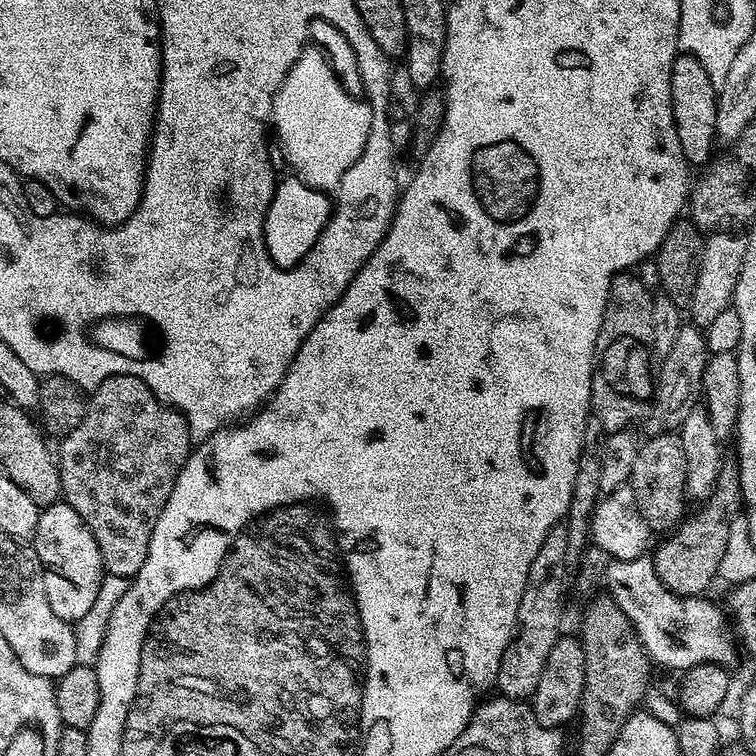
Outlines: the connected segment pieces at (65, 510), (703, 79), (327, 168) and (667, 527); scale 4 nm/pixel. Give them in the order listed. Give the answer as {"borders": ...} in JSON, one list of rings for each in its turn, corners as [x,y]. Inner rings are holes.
{"borders":[[[[57,502],[47,505],[41,511],[34,547],[44,571],[46,602],[50,602],[50,610],[54,610],[54,614],[58,614],[58,618],[63,620],[80,620],[82,614],[87,614],[90,610],[94,597],[98,595],[98,586],[102,586],[106,575],[94,534],[90,534],[86,522],[78,518],[78,510]]],[[[687,54],[677,55],[672,67],[672,113],[676,119],[678,142],[682,142],[682,154],[689,165],[704,166],[713,159],[712,143],[717,143],[716,97],[718,90],[706,74],[706,66],[698,58]]],[[[305,47],[282,86],[277,88],[272,98],[270,124],[276,127],[280,148],[293,168],[291,171],[302,183],[328,194],[339,189],[346,170],[358,162],[370,134],[372,106],[359,95],[351,96],[327,58],[312,47]]],[[[661,431],[652,435],[656,436],[645,439],[638,450],[638,458],[634,458],[630,486],[648,529],[653,533],[671,533],[686,516],[686,454],[682,451],[682,442],[676,432]]]]}

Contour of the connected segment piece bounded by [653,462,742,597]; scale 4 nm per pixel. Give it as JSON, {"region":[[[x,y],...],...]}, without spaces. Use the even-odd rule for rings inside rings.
{"region":[[[721,463],[720,473],[712,493],[696,513],[689,515],[675,529],[674,535],[653,555],[653,564],[660,582],[676,596],[703,597],[720,574],[722,554],[726,552],[726,538],[730,534],[732,519],[742,512],[740,499],[740,470],[735,463]]]}

